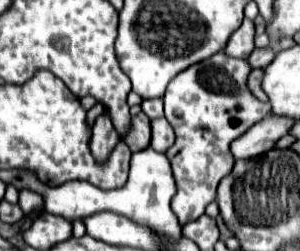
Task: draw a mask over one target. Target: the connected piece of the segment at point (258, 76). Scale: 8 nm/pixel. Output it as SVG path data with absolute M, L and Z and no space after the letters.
M253 69L251 75L249 75L249 89L257 99L267 101L267 95L265 95L265 91L261 87L261 79L263 79L263 69Z

